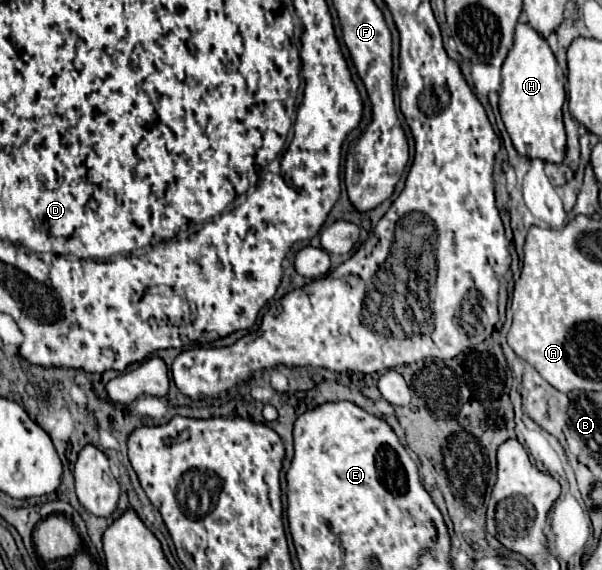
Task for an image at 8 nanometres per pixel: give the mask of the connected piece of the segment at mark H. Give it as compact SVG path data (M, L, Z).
M518 23L514 31L514 45L502 65L500 115L506 131L520 155L536 155L542 161L560 163L564 159L566 135L562 123L562 105L566 99L564 73L548 47L546 39L528 23Z

